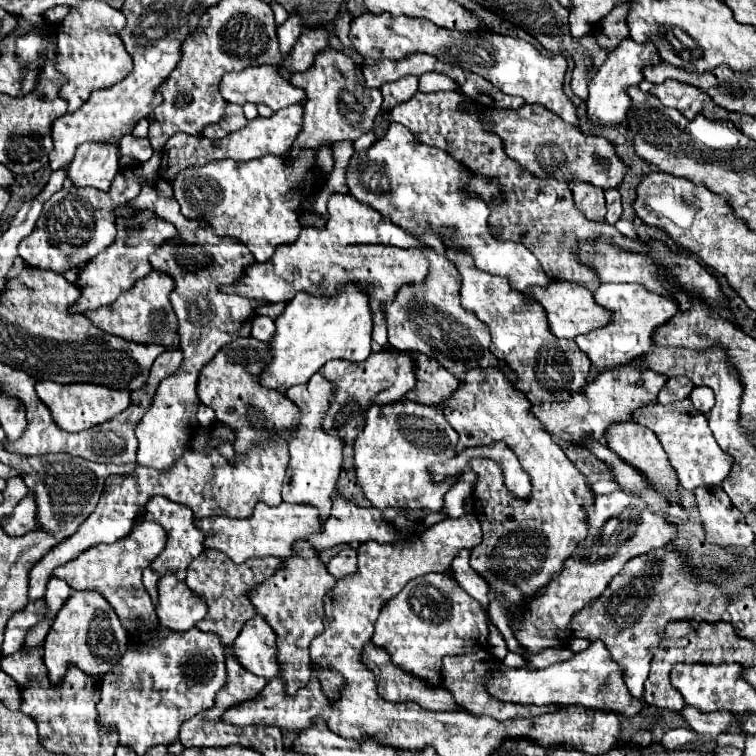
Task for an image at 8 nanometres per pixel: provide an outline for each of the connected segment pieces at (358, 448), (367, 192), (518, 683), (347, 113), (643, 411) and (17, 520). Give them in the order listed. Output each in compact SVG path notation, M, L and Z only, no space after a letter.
M399 401L385 407L373 405L367 411L361 437L355 441L357 479L371 505L377 509L427 507L437 511L443 507L443 495L459 477L447 477L437 483L429 465L451 459L455 455L455 445L457 431L445 421L443 409L437 405L417 405L413 401Z
M391 123L385 137L377 139L365 153L353 155L345 169L345 179L349 193L357 201L369 203L375 211L389 217L407 233L419 235L427 227L439 233L443 227L455 227L455 239L451 245L471 253L479 269L491 275L507 277L513 289L525 291L527 287L545 287L551 283L541 265L537 265L537 257L533 257L525 245L501 241L489 235L489 207L477 197L463 195L467 175L461 165L443 149L415 143L413 135L403 125Z
M593 641L585 651L575 653L569 661L555 663L545 669L519 667L509 669L505 665L493 667L487 689L501 701L521 705L583 705L589 709L605 709L623 717L635 717L641 713L645 701L635 699L623 683L621 667L611 659L603 641Z
M333 47L323 49L307 71L293 73L289 83L305 89L309 99L305 105L303 127L293 143L291 157L297 157L301 147L311 147L317 151L321 143L335 143L341 139L355 141L373 127L373 121L381 111L381 91L367 89L365 79L361 77L361 67L347 53L341 53Z
M691 399L675 401L669 405L641 407L633 413L633 421L653 429L653 433L661 441L665 453L669 455L673 469L677 471L679 483L687 491L693 491L695 487L701 487L701 485L719 485L729 475L729 469L733 467L733 457L729 457L729 453L725 453L717 445L717 441L709 429L707 417L701 411L695 411Z
M27 495L17 507L15 511L5 517L5 521L1 521L1 527L7 535L17 537L17 535L25 535L29 531L35 529L35 499L33 495Z

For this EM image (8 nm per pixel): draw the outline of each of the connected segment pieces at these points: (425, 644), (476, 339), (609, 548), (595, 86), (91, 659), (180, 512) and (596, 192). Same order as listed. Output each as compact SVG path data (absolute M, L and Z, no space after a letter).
M427 573L411 579L399 595L395 595L389 603L385 603L381 615L375 621L373 643L387 649L391 661L401 669L415 673L429 685L441 685L441 659L446 655L471 653L479 649L478 647L486 647L488 634L485 609L477 601L473 601L473 597L469 597L449 573Z
M427 247L425 253L429 255L427 279L419 285L399 289L395 301L385 305L389 343L399 351L419 351L435 357L457 379L465 377L469 369L495 367L507 377L507 381L511 381L511 385L515 385L517 375L511 373L511 369L503 361L497 361L497 357L489 353L489 327L479 321L475 313L461 307L461 275L457 267L447 257L437 255L431 247Z
M613 491L611 495L599 495L589 509L587 515L589 535L581 545L577 545L575 553L565 561L563 571L551 581L549 589L541 593L541 597L529 601L529 609L525 615L515 619L515 637L527 647L531 653L537 653L545 647L565 647L565 627L571 621L571 615L583 609L587 603L597 599L609 581L623 569L623 565L643 553L649 553L655 547L663 547L677 537L679 525L671 525L665 517L657 515L641 497Z
M631 37L621 41L621 45L617 45L617 49L609 53L607 61L599 67L597 75L589 83L589 97L587 97L589 119L593 119L597 125L623 123L627 117L627 109L631 105L629 93L625 93L625 89L629 89L629 85L641 85L645 81L643 69L647 65L659 65L659 63L661 63L661 55L657 53L653 41L635 43Z
M73 591L65 605L59 609L47 637L43 643L43 661L49 669L49 679L53 683L61 681L67 665L73 663L85 673L91 675L103 675L107 673L125 653L127 649L127 631L119 623L119 617L115 617L113 607L101 593L97 591Z
M151 497L149 503L145 505L147 507L147 513L153 521L157 521L159 525L163 525L163 529L167 531L167 545L165 549L157 555L157 559L151 563L151 567L159 573L159 575L165 575L167 571L173 571L177 577L185 579L185 571L187 571L187 565L205 549L203 543L205 543L205 533L201 533L201 529L197 529L195 525L195 513L187 507L187 505L181 505L181 503L175 503L175 501L169 501L167 497Z
M571 181L569 185L571 185L575 207L585 215L585 219L605 223L605 213L607 213L605 191L583 181Z

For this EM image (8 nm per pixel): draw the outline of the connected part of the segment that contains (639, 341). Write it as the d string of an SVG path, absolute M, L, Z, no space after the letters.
M601 283L601 287L593 295L599 305L613 311L613 321L603 329L577 337L575 343L579 345L579 349L591 359L593 367L599 371L619 367L631 361L643 369L649 369L645 367L641 357L653 352L653 333L679 311L677 301L659 293L649 293L643 285L637 283Z

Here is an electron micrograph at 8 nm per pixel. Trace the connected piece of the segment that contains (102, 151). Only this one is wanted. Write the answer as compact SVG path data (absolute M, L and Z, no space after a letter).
M85 143L77 149L73 161L67 167L67 177L77 187L97 187L107 191L113 177L119 173L119 149L113 145Z

